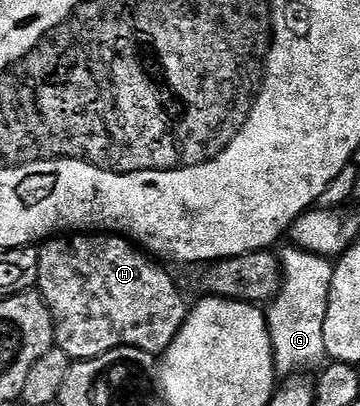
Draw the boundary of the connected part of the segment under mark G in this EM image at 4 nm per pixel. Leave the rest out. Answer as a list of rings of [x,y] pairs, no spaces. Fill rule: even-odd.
[[[294,245],[288,246],[287,252],[282,252],[281,266],[283,269],[283,284],[279,292],[266,308],[267,328],[271,334],[271,344],[275,350],[275,369],[279,373],[303,373],[306,367],[315,367],[327,359],[325,349],[325,321],[329,309],[329,289],[333,281],[335,263],[326,255],[318,255],[312,251],[302,251]]]

